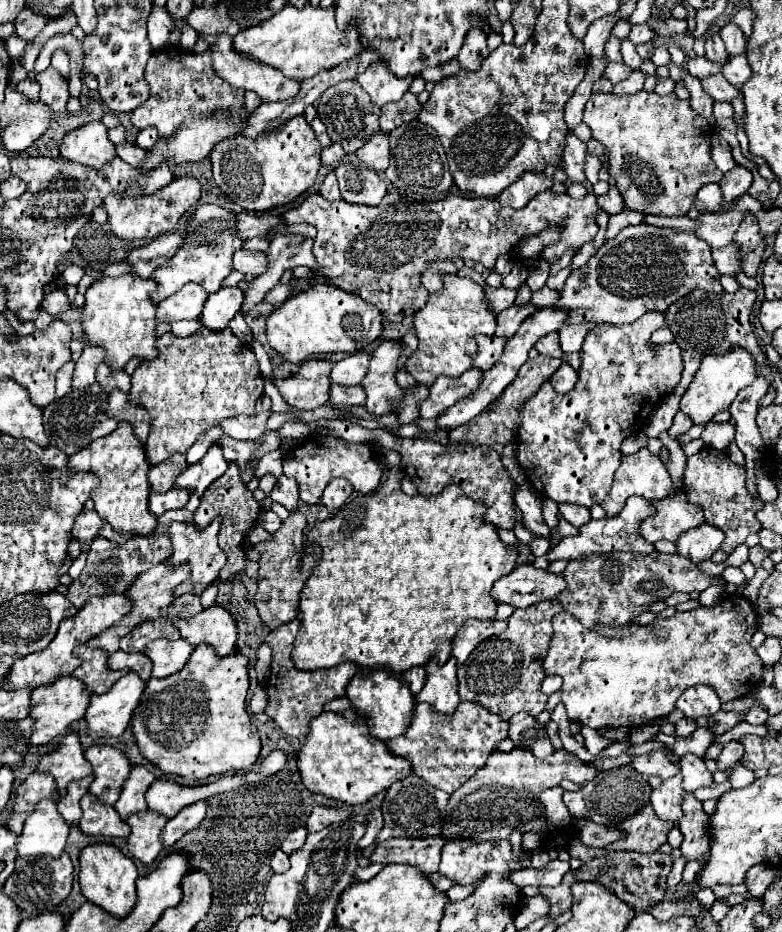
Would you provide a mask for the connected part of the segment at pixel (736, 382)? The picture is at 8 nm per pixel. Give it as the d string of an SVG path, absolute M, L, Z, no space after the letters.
M732 345L726 353L720 355L704 355L702 365L690 383L688 391L684 393L680 401L680 409L696 423L696 425L706 425L716 413L724 411L730 407L734 397L748 387L754 379L758 377L756 373L756 361L750 357L750 353L738 345Z

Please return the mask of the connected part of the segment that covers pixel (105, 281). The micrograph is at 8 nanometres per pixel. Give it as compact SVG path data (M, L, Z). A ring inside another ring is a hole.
M126 273L120 277L102 277L88 287L82 327L90 343L102 345L106 349L104 361L112 369L124 369L124 365L132 357L154 359L158 355L154 321L156 303L150 297L156 287L156 281L142 279L134 273Z

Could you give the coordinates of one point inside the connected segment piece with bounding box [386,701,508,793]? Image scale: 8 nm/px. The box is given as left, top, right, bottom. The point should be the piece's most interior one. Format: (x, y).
(445, 750)

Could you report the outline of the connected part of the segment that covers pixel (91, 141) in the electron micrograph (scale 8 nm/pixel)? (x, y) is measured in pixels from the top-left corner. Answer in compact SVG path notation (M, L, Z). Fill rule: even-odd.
M90 121L64 137L60 155L64 159L100 169L104 163L116 157L114 149L116 145L108 139L108 127L102 121Z

